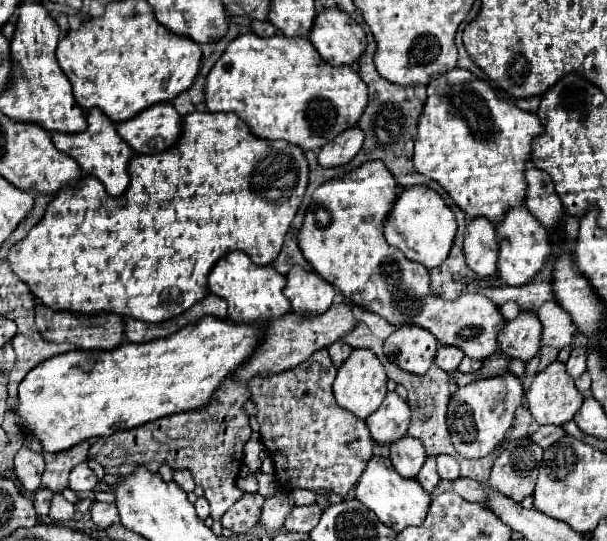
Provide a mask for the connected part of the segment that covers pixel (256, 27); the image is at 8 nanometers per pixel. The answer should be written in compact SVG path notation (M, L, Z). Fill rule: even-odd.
M254 20L252 22L252 30L258 34L258 36L272 36L272 34L276 34L278 30L274 28L274 24L270 24L268 20Z

